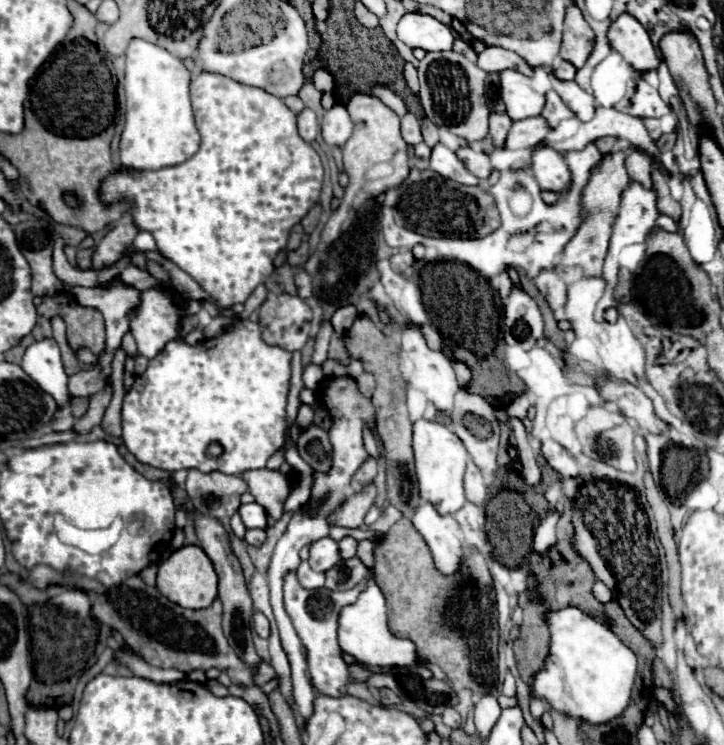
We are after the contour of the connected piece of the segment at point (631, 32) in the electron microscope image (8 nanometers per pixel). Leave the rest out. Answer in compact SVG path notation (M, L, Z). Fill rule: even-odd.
M620 15L608 29L608 43L636 73L652 71L660 65L648 31L630 15Z

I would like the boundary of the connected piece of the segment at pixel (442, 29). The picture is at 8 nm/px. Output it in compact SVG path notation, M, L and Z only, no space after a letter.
M406 13L400 19L398 39L412 49L420 47L424 51L450 51L454 45L454 35L450 27L422 13Z

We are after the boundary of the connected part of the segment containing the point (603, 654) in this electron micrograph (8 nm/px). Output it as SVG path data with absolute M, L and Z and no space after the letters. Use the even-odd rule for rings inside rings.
M564 607L546 615L552 639L544 669L538 671L530 695L544 699L562 715L594 725L620 715L628 701L636 675L636 655L602 623L576 607Z

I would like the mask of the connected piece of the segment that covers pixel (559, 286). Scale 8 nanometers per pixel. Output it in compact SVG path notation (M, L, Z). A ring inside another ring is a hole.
M542 271L534 283L536 283L538 291L544 295L544 299L550 305L552 311L556 311L556 309L566 305L568 289L566 289L564 281L558 277L556 271Z

